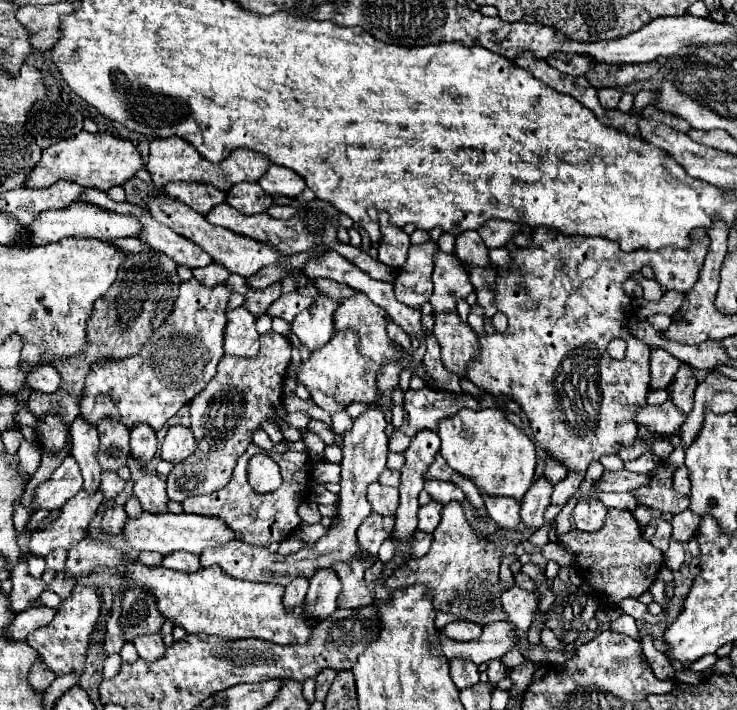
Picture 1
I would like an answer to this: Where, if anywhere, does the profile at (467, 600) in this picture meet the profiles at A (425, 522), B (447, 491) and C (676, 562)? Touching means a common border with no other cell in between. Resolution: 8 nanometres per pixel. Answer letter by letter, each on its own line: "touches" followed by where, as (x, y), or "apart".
A: touches (440, 519)
B: touches (452, 502)
C: apart

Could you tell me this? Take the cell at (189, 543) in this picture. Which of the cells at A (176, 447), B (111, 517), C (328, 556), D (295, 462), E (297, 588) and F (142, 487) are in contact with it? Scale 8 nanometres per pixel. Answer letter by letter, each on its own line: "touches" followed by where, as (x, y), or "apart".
A: apart
B: touches (124, 524)
C: touches (218, 546)
D: touches (218, 517)
E: apart
F: touches (156, 514)

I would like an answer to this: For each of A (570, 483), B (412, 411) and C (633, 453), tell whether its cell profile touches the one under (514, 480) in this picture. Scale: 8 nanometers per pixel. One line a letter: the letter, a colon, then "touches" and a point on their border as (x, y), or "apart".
A: apart
B: touches (469, 409)
C: apart

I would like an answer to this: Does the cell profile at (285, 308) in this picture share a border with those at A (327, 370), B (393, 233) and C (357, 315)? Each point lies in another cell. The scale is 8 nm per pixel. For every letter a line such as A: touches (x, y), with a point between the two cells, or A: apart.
A: apart
B: apart
C: apart

